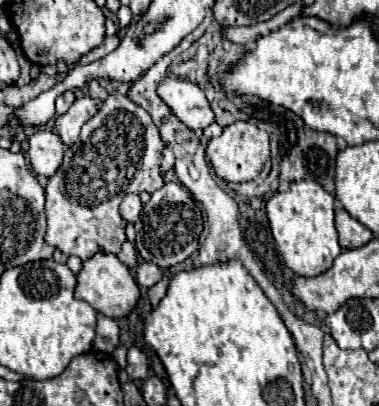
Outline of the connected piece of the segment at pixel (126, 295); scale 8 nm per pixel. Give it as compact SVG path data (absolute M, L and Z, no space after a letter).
M97 251L93 257L83 261L83 267L75 277L77 277L75 297L87 301L95 311L99 311L111 319L125 317L139 299L139 285L131 277L129 267L123 261L119 261L119 257L113 253Z

